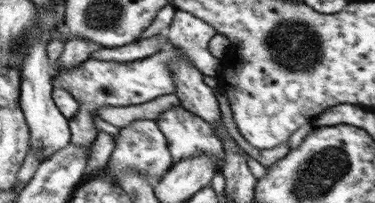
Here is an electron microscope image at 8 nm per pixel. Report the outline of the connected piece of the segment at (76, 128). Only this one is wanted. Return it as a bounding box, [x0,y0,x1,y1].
[53,42,187,146]

